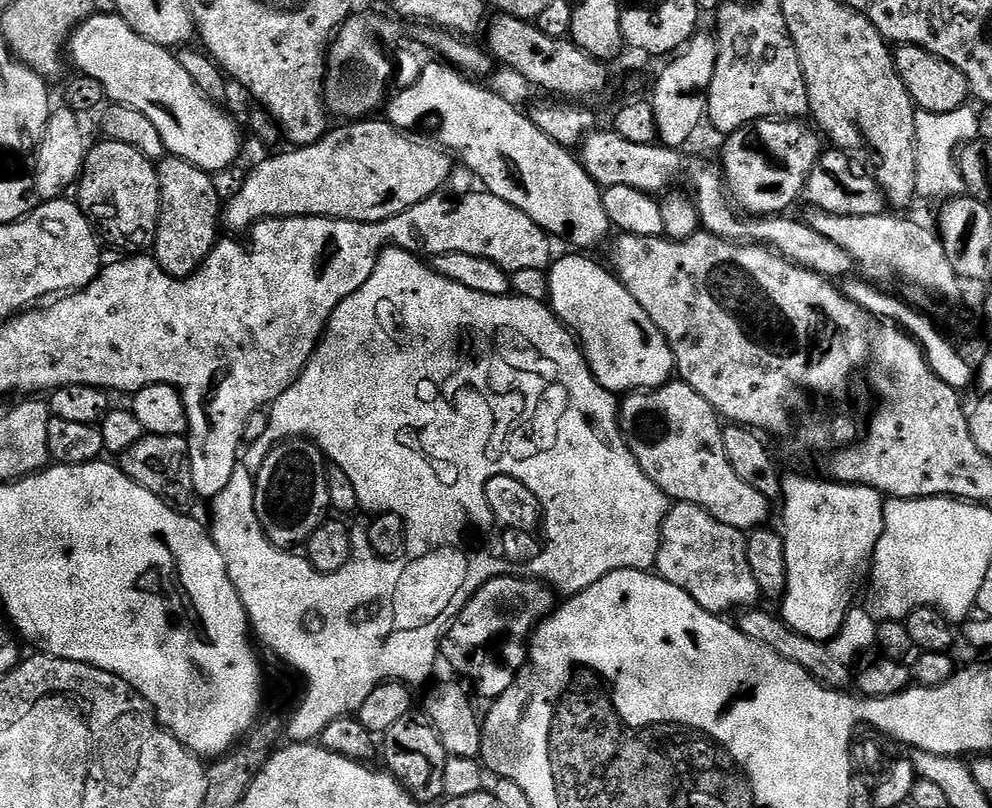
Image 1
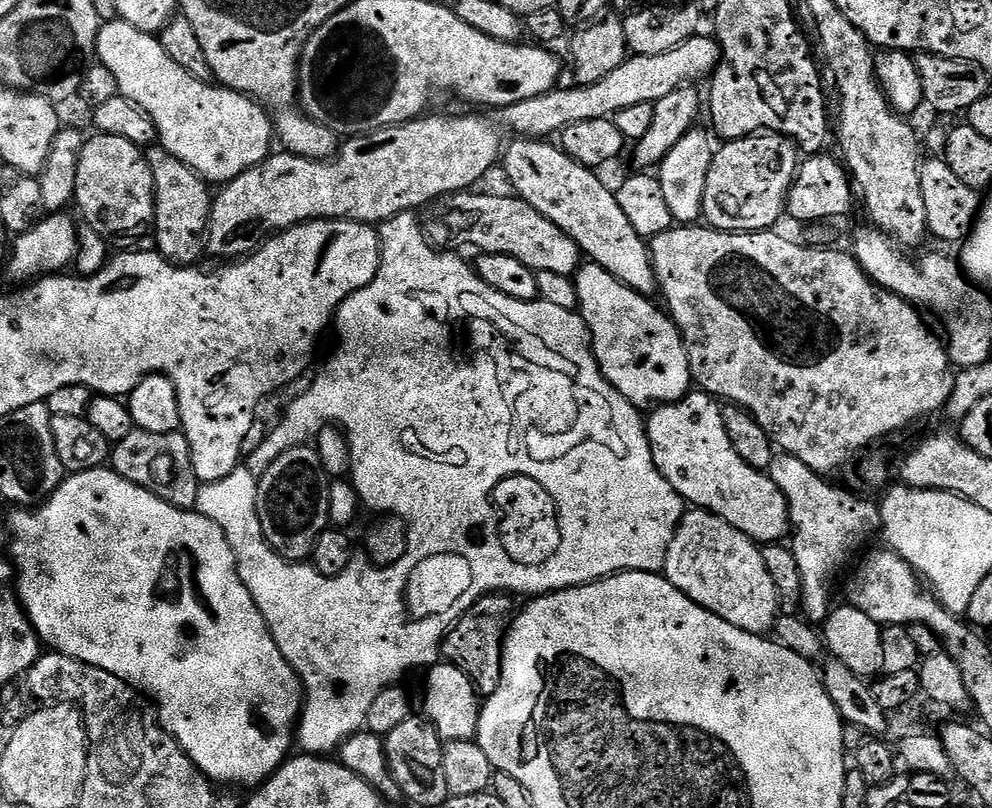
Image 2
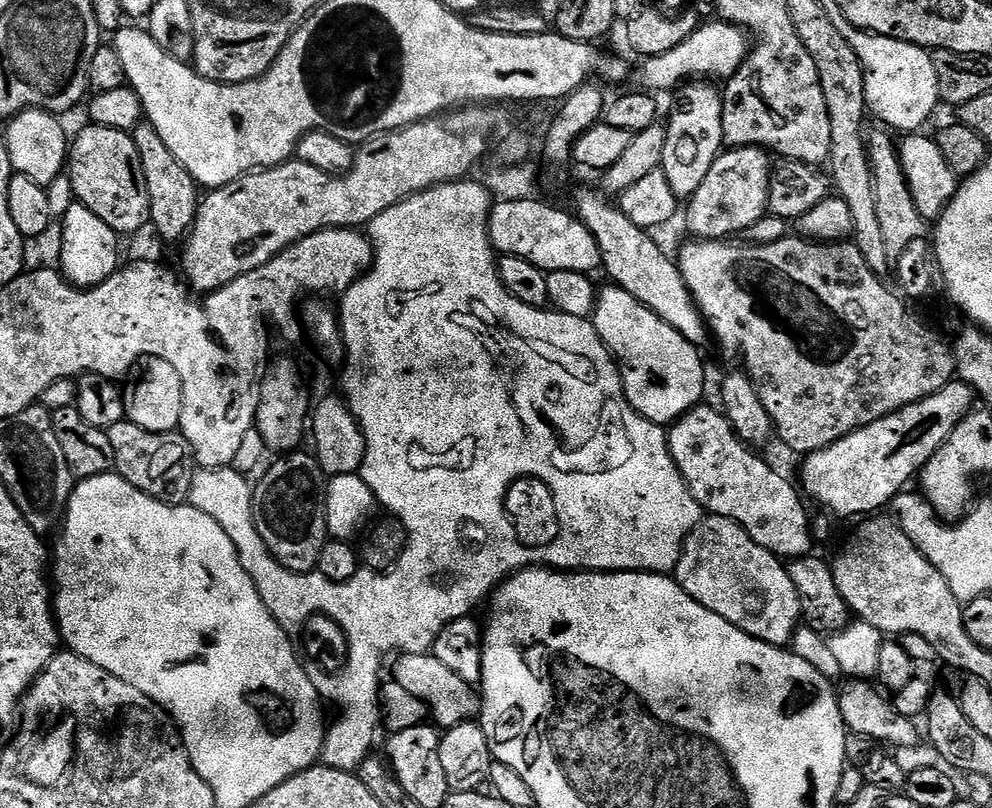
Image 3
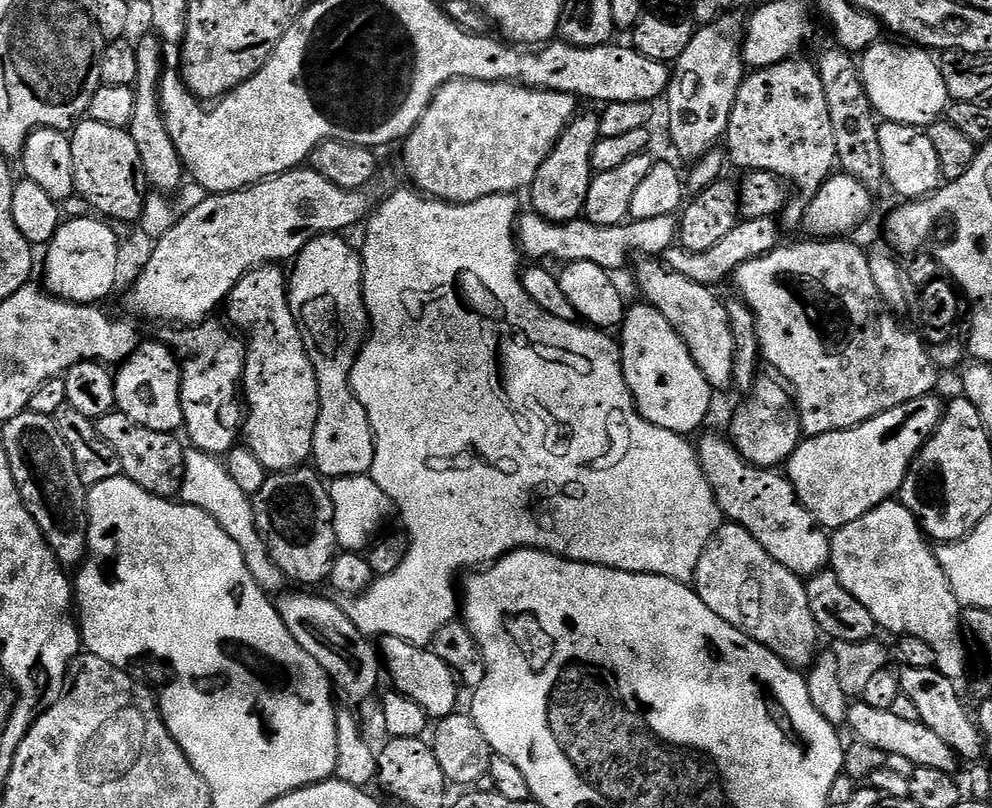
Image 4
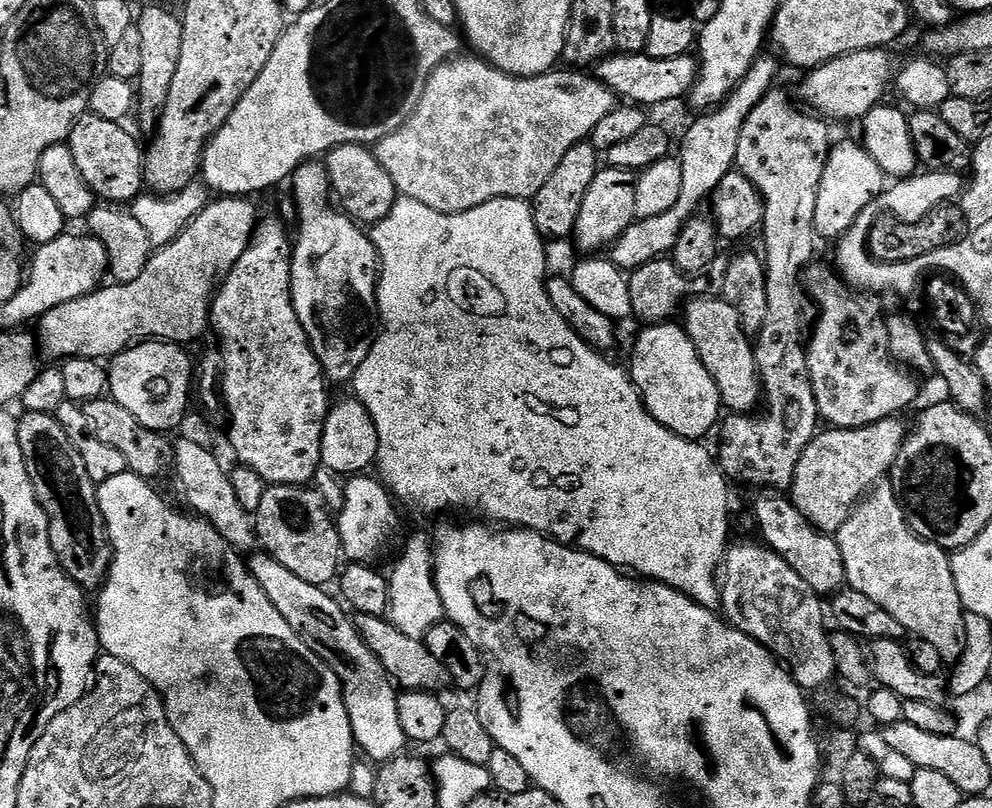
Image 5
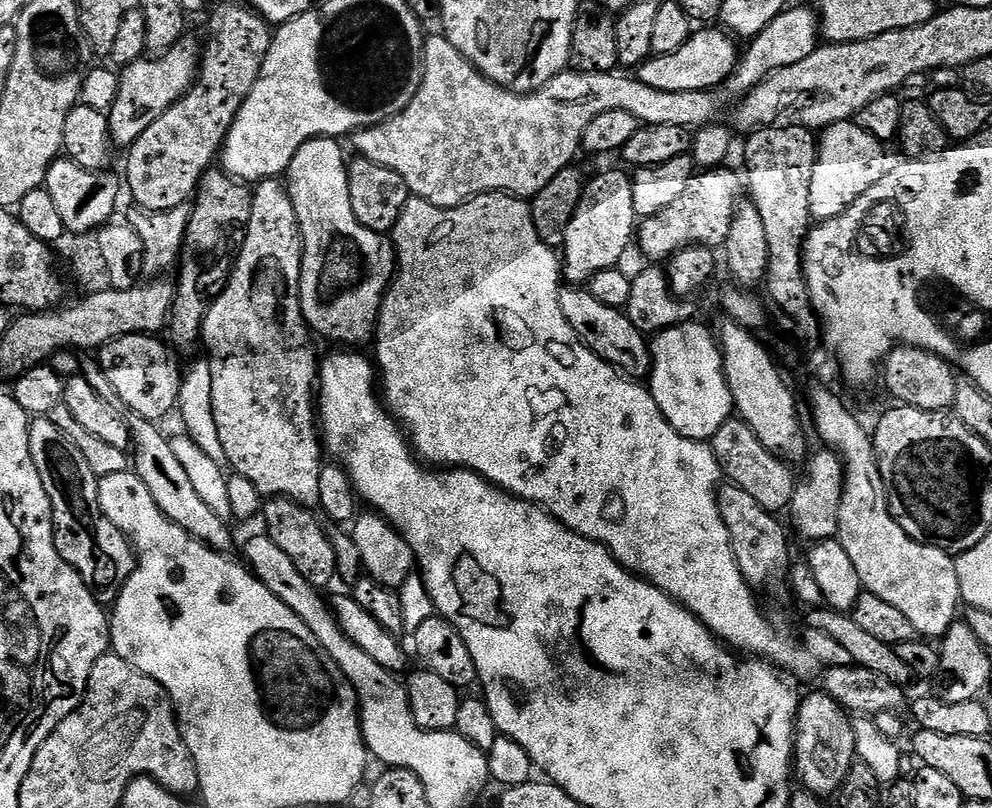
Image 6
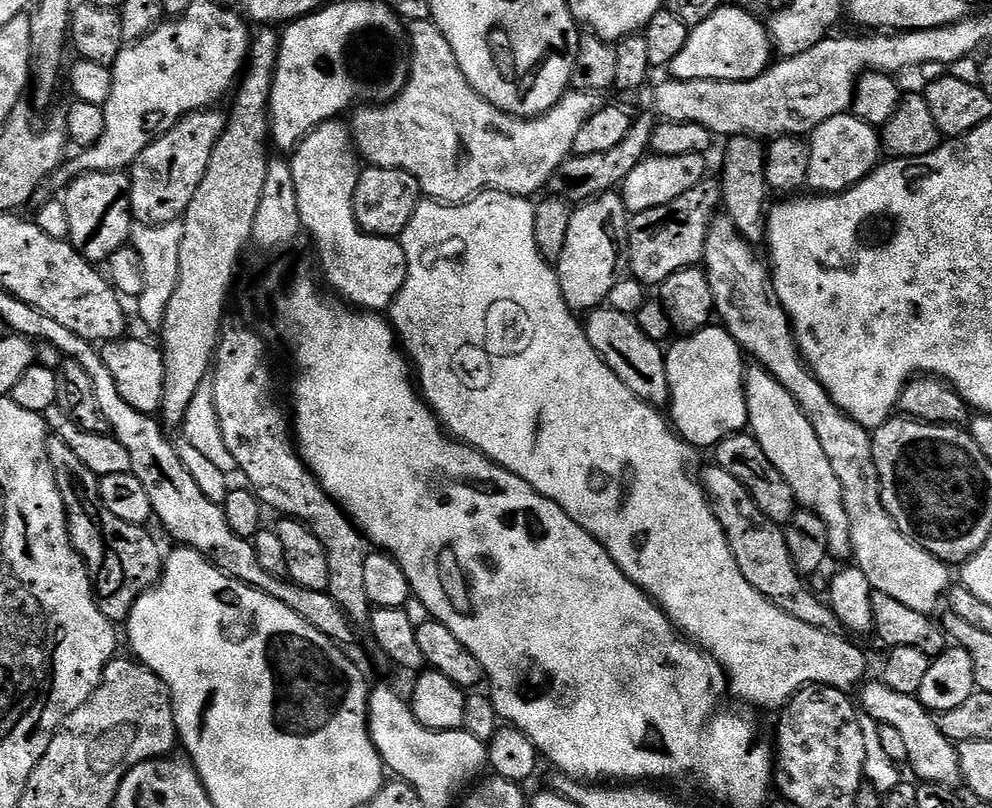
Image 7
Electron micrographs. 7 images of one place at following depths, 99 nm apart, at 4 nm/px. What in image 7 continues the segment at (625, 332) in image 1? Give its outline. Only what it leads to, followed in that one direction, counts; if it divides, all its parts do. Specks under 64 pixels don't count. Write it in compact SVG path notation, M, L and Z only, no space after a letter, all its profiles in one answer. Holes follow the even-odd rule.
M709 326L676 339L680 340L673 339L664 353L668 379L668 404L670 409L672 408L670 423L676 435L693 449L715 449L716 444L722 442L722 438L743 433L748 428L748 411L744 393L745 353L740 343L722 326Z

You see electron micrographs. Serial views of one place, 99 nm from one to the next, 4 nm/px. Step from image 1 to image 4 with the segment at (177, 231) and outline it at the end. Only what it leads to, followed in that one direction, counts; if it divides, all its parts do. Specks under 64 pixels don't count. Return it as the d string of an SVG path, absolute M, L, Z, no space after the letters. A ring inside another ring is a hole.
M147 35L136 44L138 78L134 85L134 118L130 118L126 131L130 138L134 138L134 146L138 146L138 158L142 158L142 170L147 187L157 192L175 194L179 192L181 184L185 183L186 169L166 130L164 115L160 110L160 77L166 68L164 56L160 53L162 44L155 35Z

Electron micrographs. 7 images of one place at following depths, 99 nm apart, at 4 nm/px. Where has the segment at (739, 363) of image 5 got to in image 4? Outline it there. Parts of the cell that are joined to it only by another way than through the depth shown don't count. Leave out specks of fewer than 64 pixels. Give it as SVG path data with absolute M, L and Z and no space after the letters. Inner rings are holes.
M644 258L636 268L636 284L645 301L657 308L674 326L674 330L686 342L686 350L690 350L690 358L702 370L702 378L714 390L733 387L732 371L734 370L734 334L730 330L728 310L725 301L715 296L713 289L682 272L673 272L659 259Z

